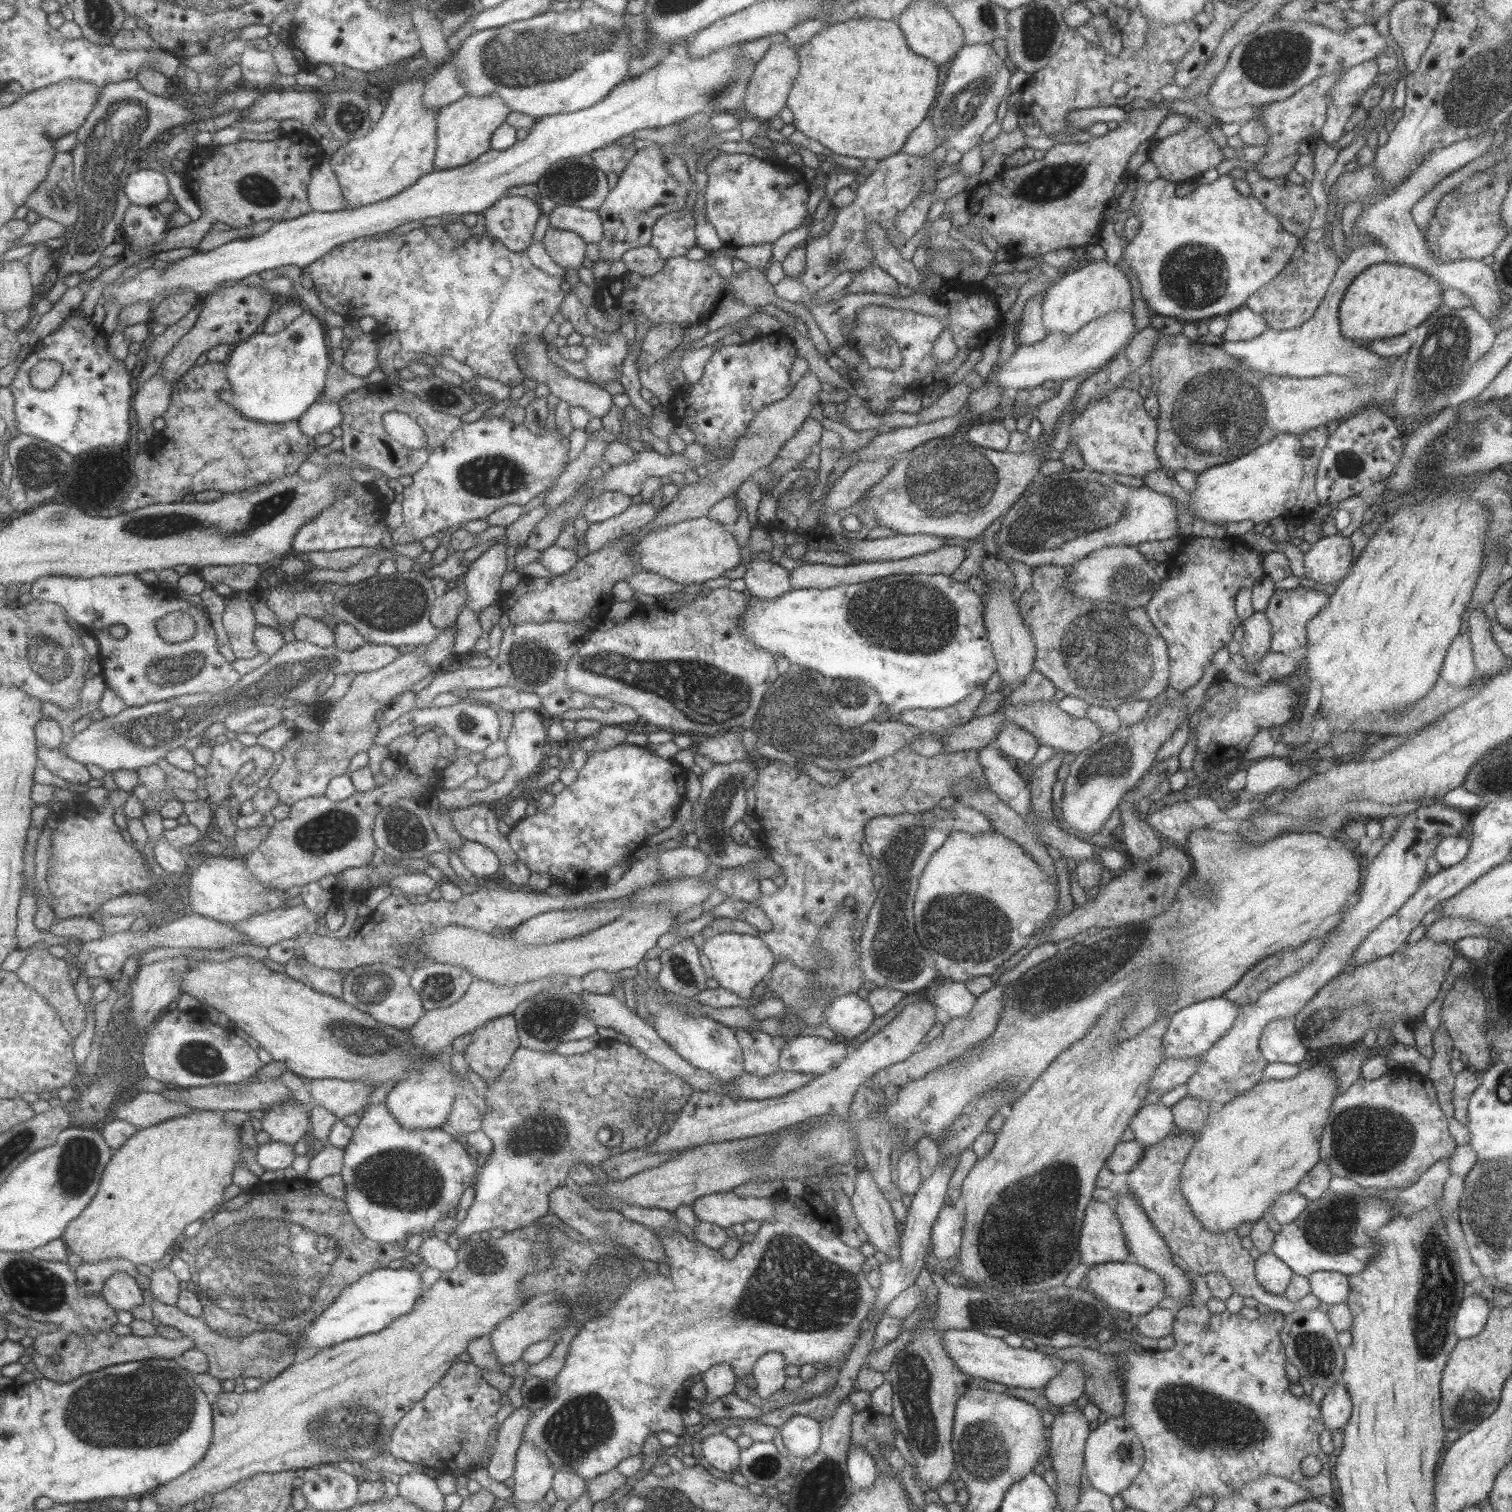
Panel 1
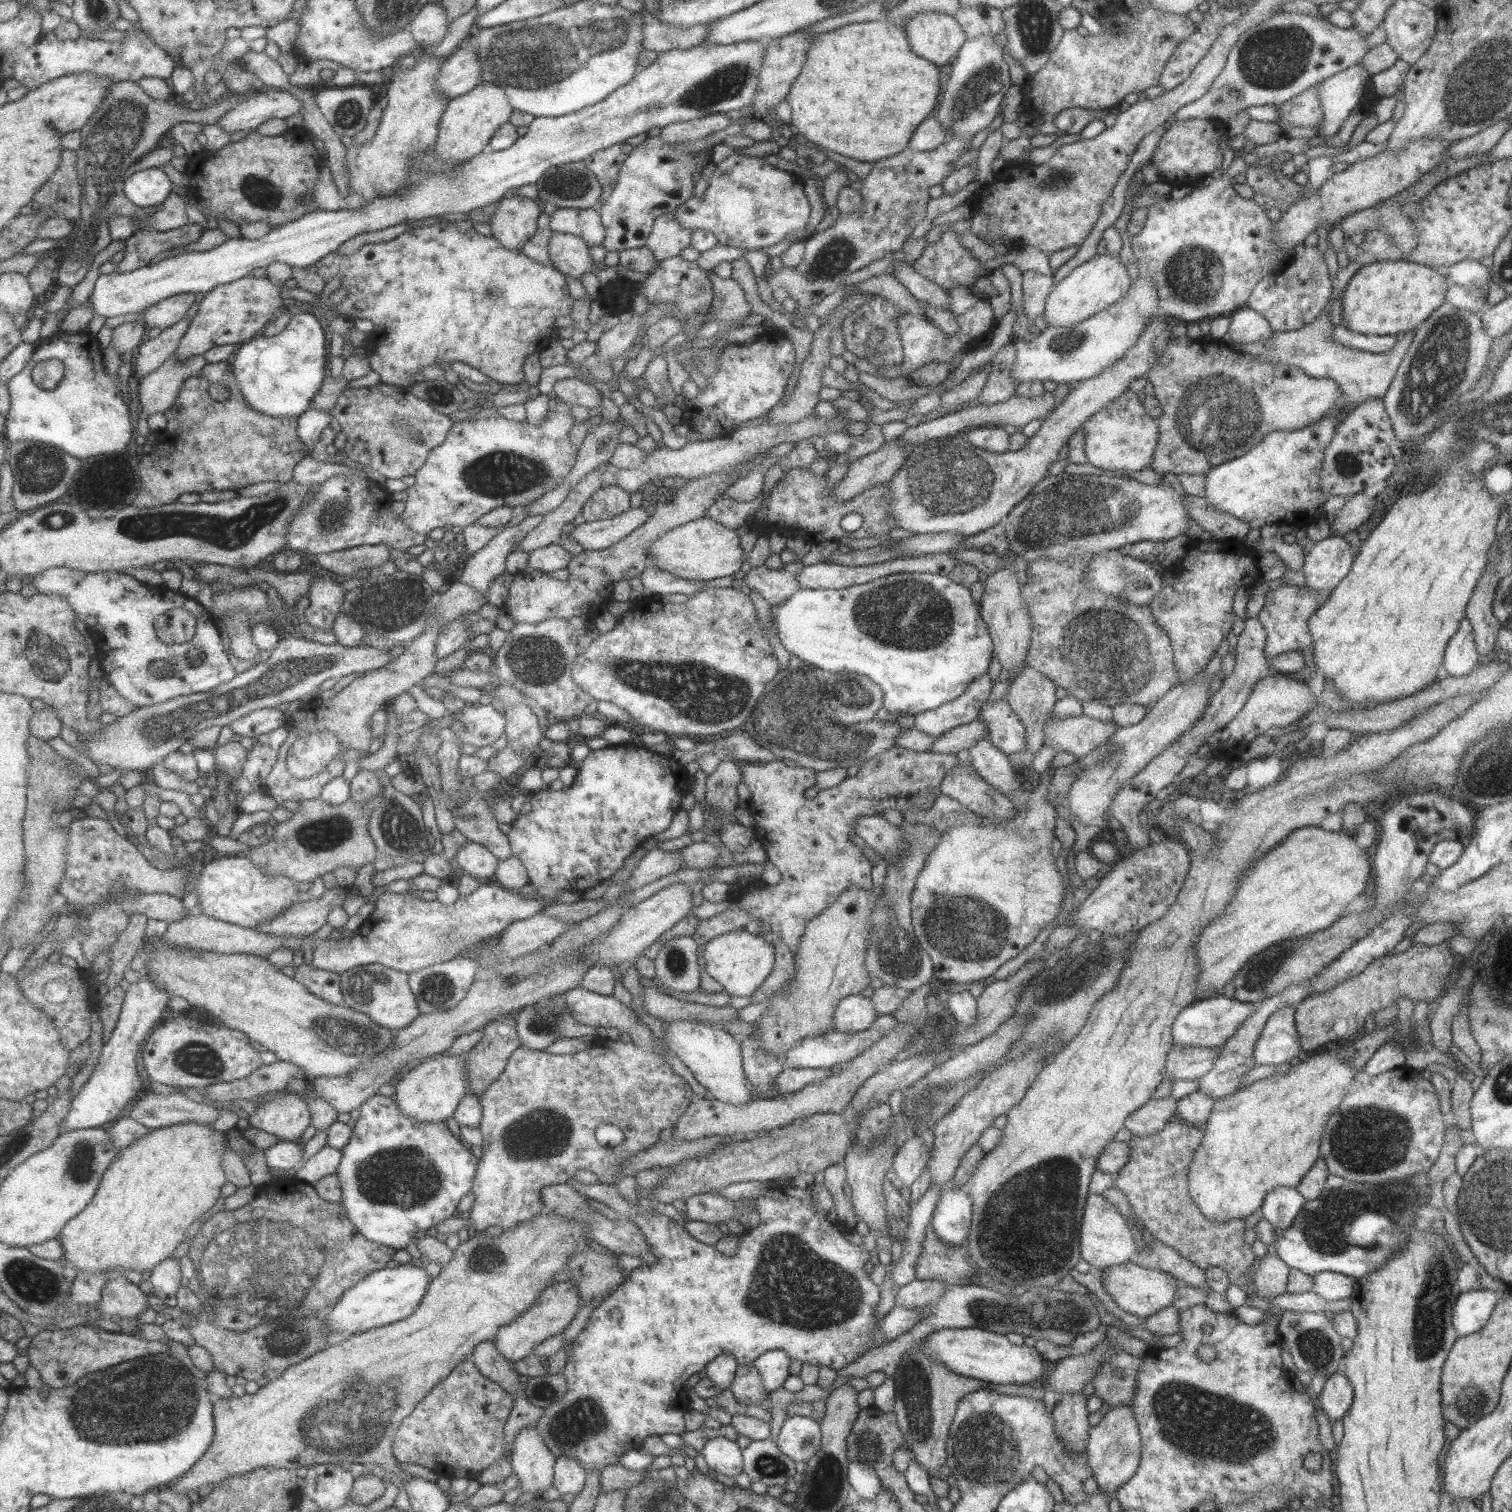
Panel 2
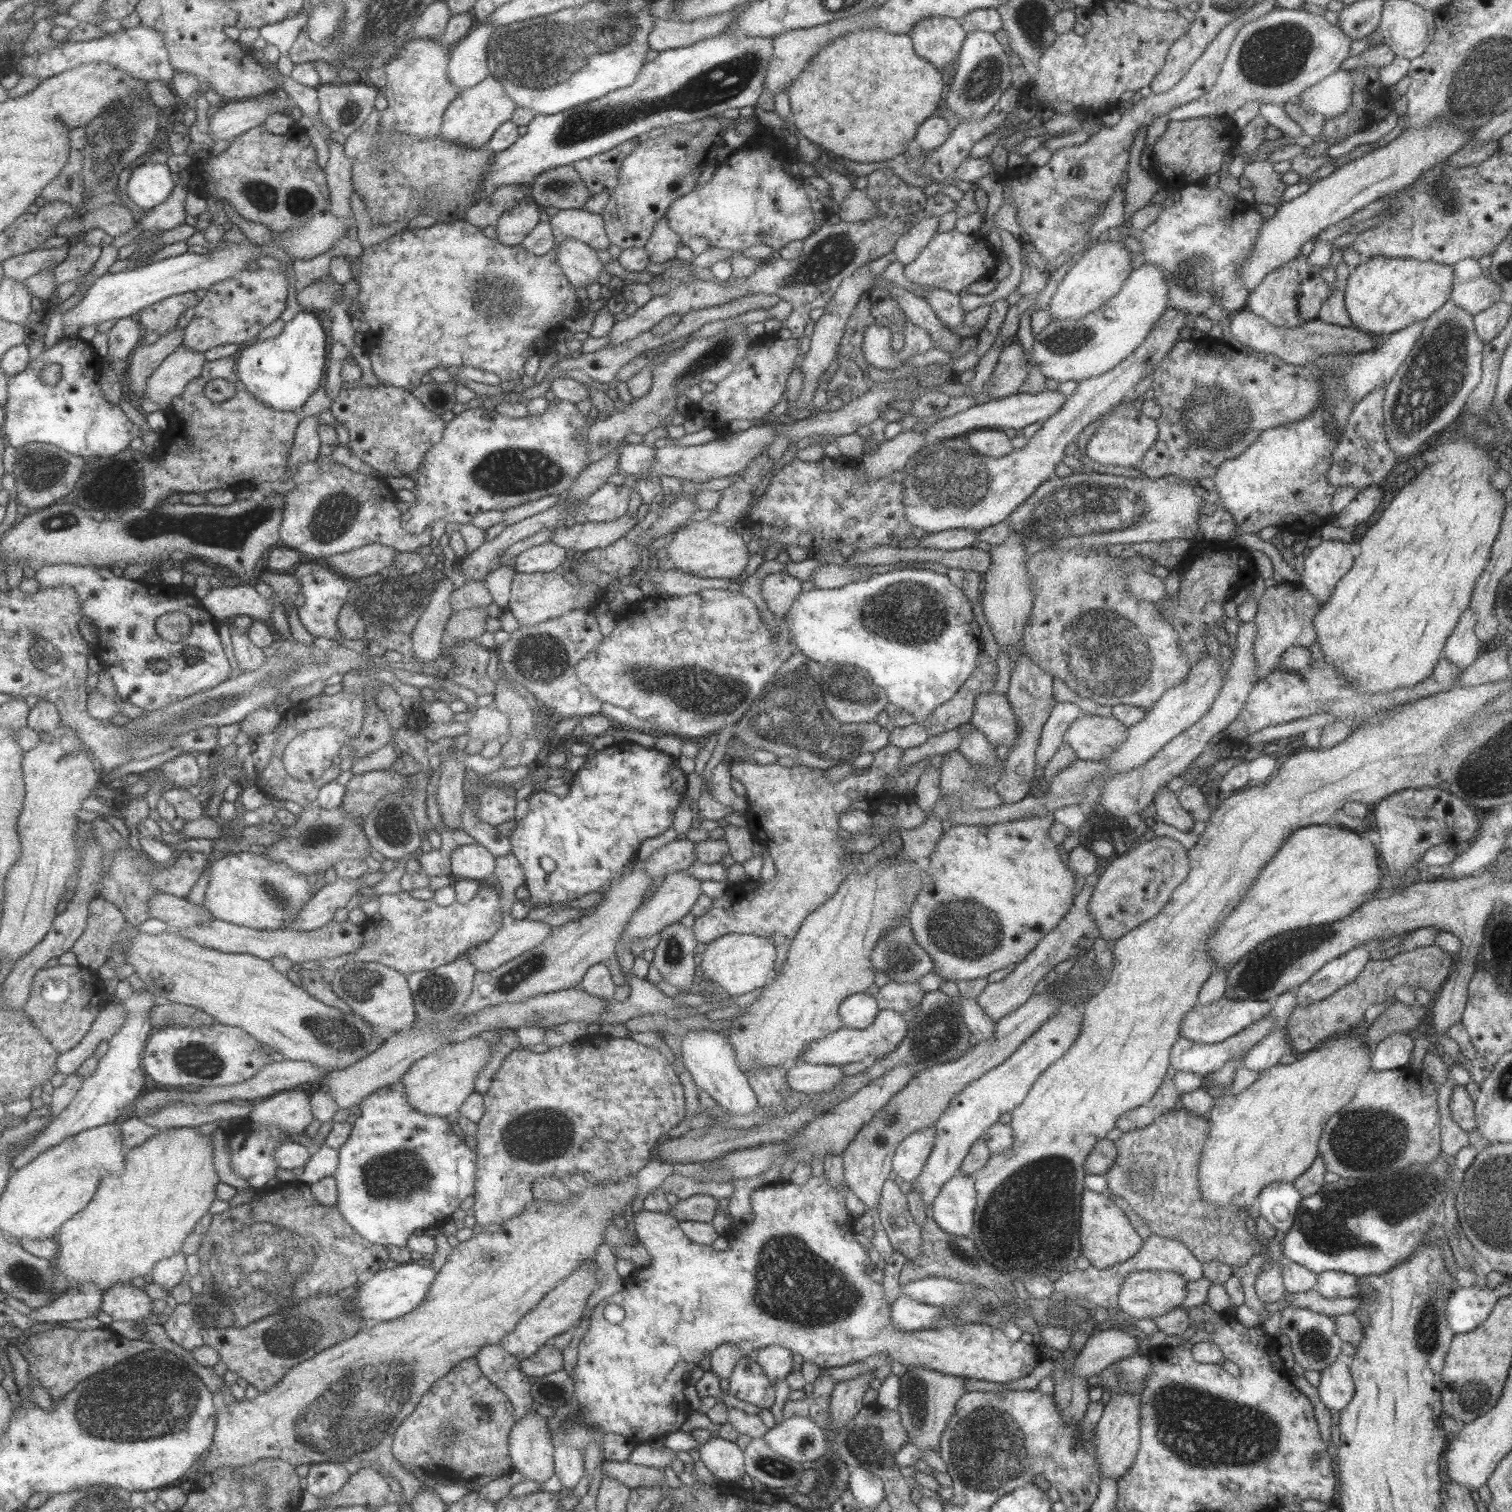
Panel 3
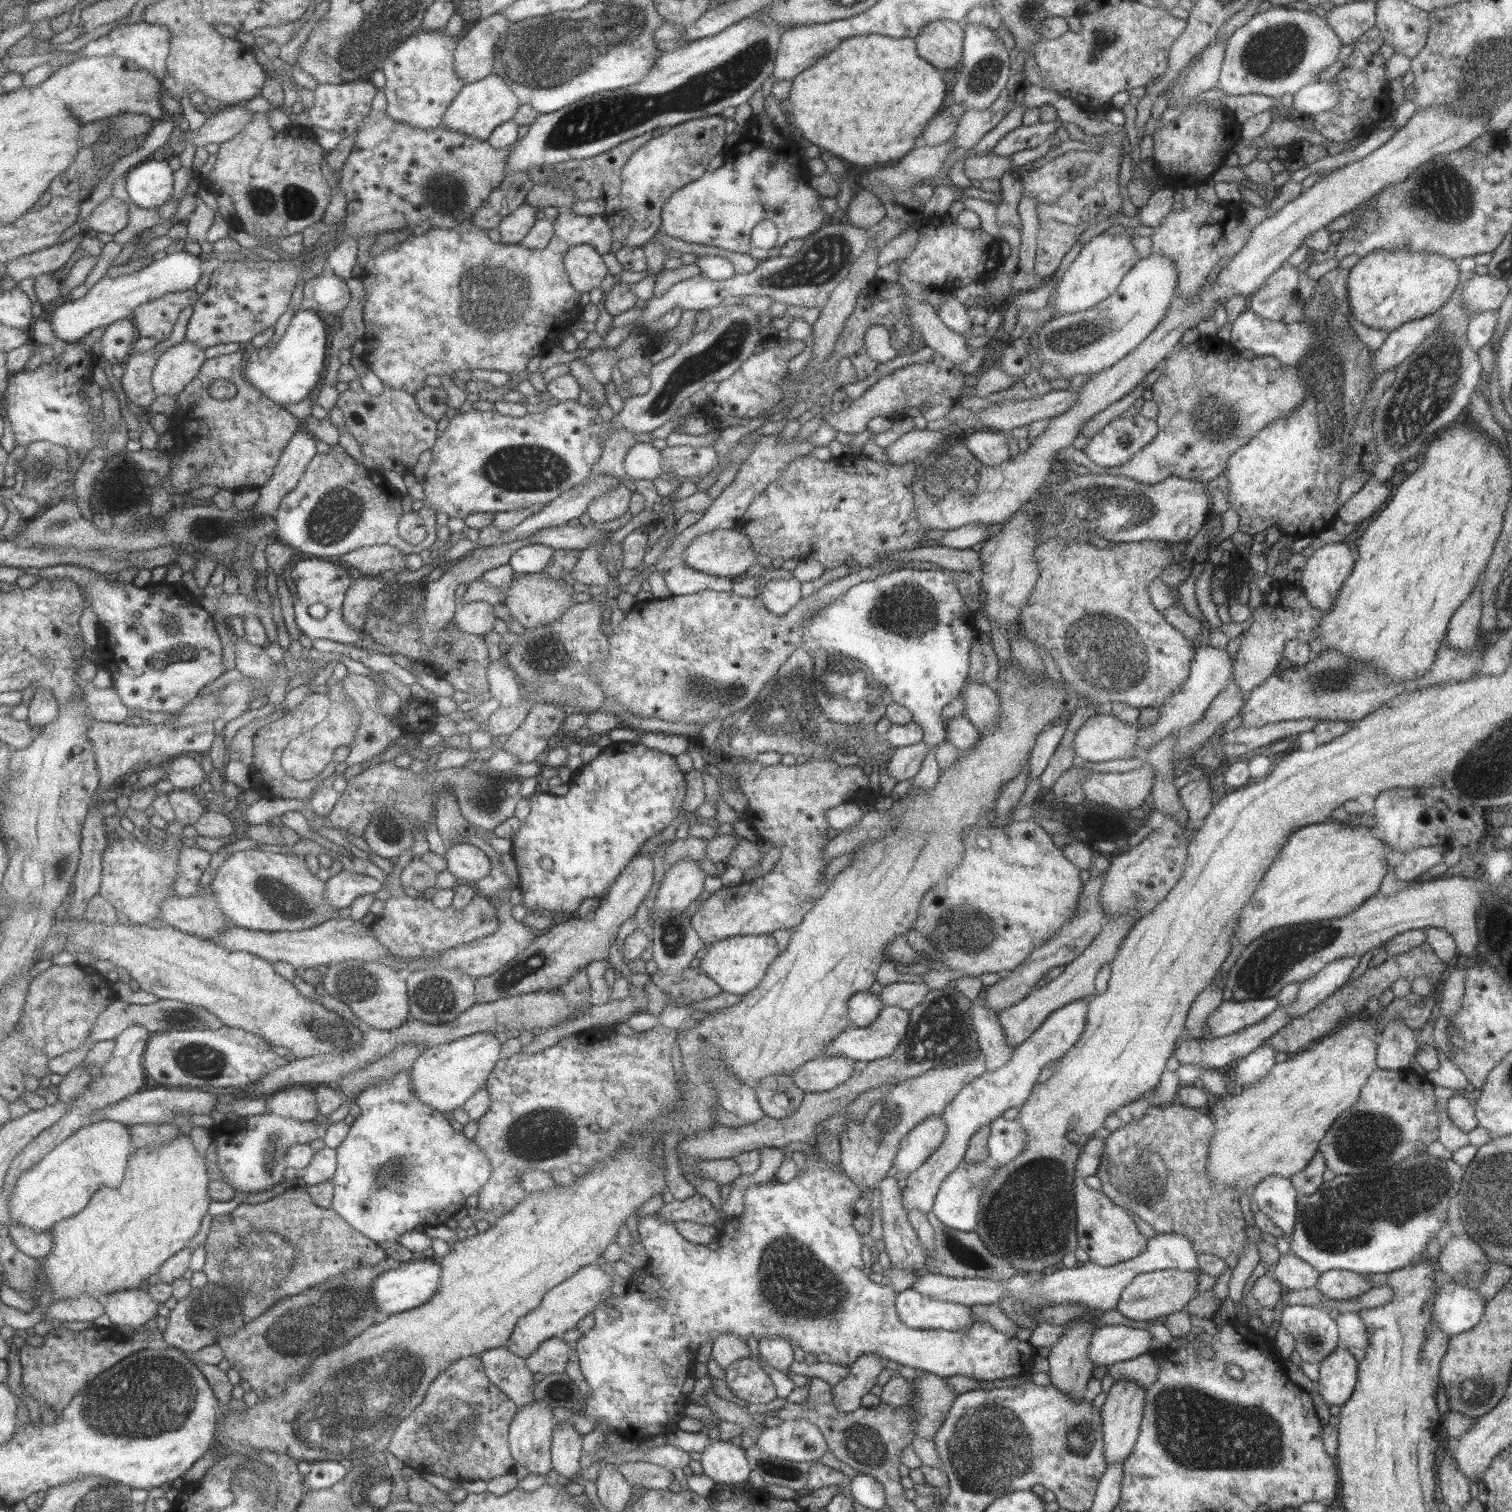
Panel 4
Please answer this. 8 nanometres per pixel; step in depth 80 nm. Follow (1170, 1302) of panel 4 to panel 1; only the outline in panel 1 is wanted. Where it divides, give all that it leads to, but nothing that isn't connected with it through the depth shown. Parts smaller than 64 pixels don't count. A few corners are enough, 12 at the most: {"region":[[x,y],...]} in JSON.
{"region":[[1137,1263],[1089,1267],[1096,1299],[1132,1318],[1166,1296],[1164,1280]]}

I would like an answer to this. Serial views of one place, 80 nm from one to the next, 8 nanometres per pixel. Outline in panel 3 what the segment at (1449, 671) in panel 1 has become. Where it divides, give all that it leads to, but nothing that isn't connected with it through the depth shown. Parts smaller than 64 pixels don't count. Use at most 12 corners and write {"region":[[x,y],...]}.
{"region":[[1461,611],[1442,654],[1461,670],[1482,651],[1476,616]]}

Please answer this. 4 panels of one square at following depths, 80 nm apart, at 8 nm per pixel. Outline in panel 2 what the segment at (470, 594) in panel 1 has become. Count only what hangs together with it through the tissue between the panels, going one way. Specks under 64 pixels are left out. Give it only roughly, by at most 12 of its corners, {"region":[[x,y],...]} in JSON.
{"region":[[544,515],[501,529],[465,561],[461,583],[486,598],[488,584],[505,571],[511,547]]}

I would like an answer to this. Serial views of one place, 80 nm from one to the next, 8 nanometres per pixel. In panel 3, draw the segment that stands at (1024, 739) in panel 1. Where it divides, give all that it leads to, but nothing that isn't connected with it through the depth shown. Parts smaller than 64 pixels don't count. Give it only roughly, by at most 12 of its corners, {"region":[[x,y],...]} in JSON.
{"region":[[975,696],[970,724],[1003,753],[1020,736],[1006,698]]}

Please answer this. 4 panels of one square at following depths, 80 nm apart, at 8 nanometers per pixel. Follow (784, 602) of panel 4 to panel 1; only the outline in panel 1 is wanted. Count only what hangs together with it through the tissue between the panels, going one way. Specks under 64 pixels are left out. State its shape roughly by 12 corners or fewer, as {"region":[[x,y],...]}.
{"region":[[751,560],[742,577],[750,597],[773,600],[792,589],[790,572]]}

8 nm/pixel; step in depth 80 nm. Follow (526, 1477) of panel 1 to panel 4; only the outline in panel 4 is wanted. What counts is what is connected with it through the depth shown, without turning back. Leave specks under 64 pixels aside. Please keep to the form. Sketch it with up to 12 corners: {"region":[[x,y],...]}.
{"region":[[545,1401],[516,1409],[508,1426],[515,1465],[552,1470],[556,1421]]}

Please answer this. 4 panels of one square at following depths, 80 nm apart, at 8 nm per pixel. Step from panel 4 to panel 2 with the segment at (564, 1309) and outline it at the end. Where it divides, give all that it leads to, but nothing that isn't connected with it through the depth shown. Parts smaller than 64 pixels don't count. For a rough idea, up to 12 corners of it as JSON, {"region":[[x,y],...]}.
{"region":[[571,1281],[546,1287],[502,1326],[494,1347],[512,1363],[565,1330],[580,1310]]}

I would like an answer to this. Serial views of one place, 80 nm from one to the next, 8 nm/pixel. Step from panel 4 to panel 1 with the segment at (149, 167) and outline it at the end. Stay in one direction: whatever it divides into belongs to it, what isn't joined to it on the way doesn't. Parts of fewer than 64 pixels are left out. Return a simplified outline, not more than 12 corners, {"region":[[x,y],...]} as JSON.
{"region":[[151,168],[130,172],[125,192],[134,204],[157,205],[169,180]]}

